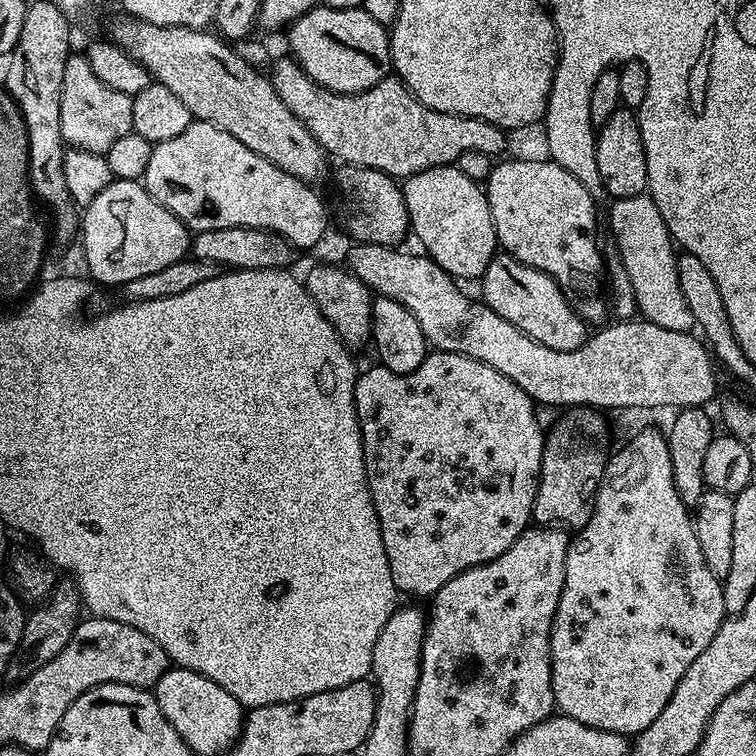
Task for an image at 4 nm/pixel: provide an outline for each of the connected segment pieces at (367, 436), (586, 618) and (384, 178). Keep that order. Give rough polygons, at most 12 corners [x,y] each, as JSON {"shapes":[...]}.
{"shapes":[[[494,366],[359,373],[397,593],[532,520],[545,429]],[[668,437],[571,537],[556,708],[635,738],[724,625]],[[351,166],[336,184],[348,232],[361,244],[399,245],[410,232],[403,187]]]}

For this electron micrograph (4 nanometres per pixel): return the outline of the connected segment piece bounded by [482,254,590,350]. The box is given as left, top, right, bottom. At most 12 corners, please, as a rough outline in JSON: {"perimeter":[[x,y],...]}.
{"perimeter":[[497,254],[483,303],[550,350],[589,329],[550,274]]}

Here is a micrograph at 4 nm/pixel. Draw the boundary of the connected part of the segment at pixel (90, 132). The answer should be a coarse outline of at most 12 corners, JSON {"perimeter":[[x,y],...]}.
{"perimeter":[[87,55],[62,70],[65,145],[103,156],[132,131],[132,97]]}

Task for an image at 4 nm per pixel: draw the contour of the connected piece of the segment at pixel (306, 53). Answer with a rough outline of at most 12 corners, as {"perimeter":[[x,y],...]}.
{"perimeter":[[317,6],[287,32],[291,59],[331,92],[392,72],[389,29],[364,7]]}

